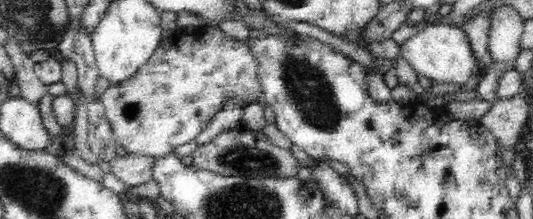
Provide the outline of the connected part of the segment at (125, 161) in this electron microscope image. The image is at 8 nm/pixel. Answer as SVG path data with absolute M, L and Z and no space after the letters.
M127 153L124 156L116 156L111 165L111 172L129 187L140 186L152 179L154 156L142 156Z

